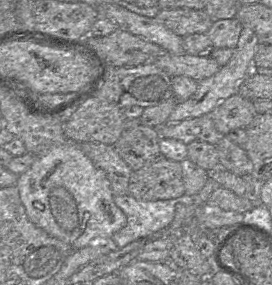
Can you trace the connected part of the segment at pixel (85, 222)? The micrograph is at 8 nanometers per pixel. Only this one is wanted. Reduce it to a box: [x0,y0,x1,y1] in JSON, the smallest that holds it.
[16,141,126,250]

